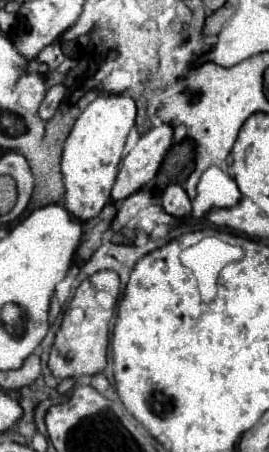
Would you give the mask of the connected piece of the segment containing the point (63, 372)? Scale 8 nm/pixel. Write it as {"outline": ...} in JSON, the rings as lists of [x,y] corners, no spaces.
{"outline":[[[102,270],[102,272],[92,274],[76,288],[70,308],[74,308],[74,306],[82,308],[86,312],[86,318],[80,324],[72,324],[68,320],[62,322],[62,326],[54,338],[50,358],[48,358],[48,368],[54,378],[64,380],[64,378],[78,378],[84,374],[94,376],[104,370],[110,318],[114,314],[118,294],[120,294],[120,280],[118,280],[118,274],[112,270]]]}

